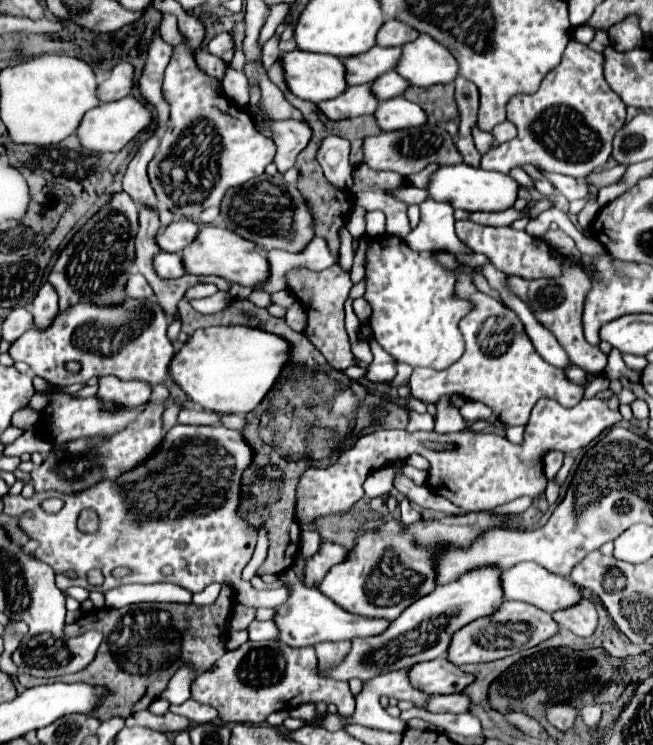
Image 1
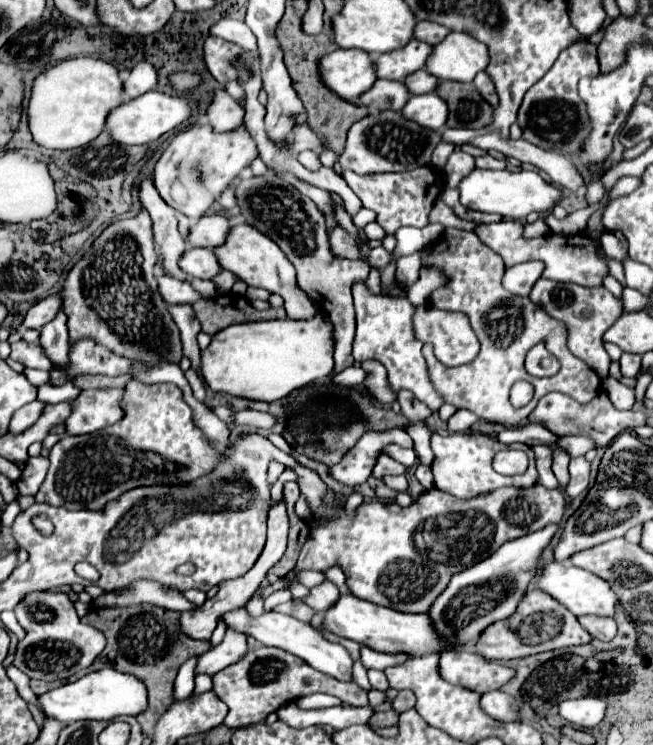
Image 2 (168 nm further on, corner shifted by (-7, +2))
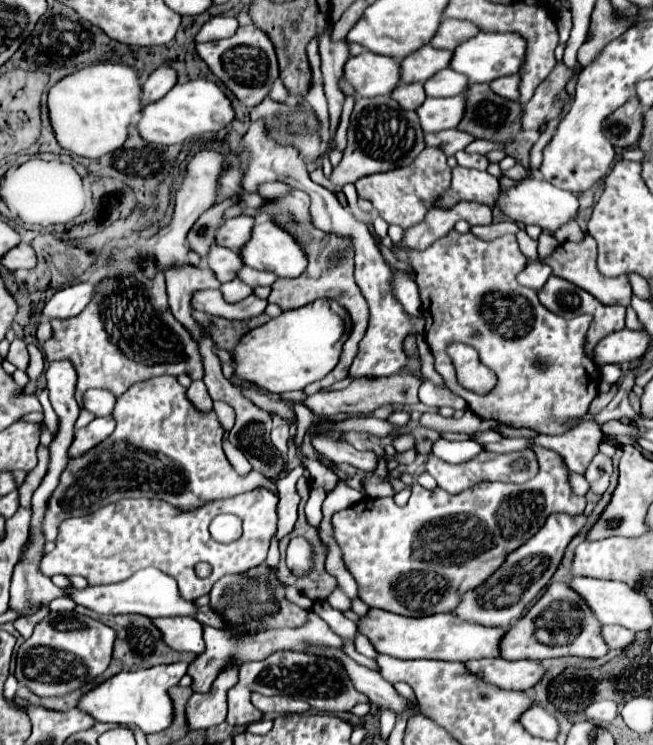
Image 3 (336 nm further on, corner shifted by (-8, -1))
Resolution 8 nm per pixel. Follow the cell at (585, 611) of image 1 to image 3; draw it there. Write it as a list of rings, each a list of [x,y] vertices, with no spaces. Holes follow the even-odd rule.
[[[604,625],[602,635],[604,635],[610,649],[622,649],[624,651],[626,647],[630,647],[634,643],[634,631],[624,629],[620,625]]]

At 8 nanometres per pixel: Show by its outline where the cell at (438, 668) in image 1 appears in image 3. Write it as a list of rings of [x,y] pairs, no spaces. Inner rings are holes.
[[[502,657],[468,661],[466,667],[484,681],[514,691],[532,689],[546,675],[546,667],[540,661],[508,661]]]

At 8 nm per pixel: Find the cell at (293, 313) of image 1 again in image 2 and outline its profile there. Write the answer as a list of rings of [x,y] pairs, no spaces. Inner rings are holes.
[[[249,224],[231,226],[231,234],[227,234],[227,242],[223,242],[223,246],[215,246],[211,252],[215,254],[215,258],[219,258],[221,270],[233,272],[247,286],[265,288],[269,292],[283,296],[285,312],[289,318],[307,320],[317,314],[317,306],[307,298],[307,294],[303,294],[303,290],[299,290],[299,286],[295,282],[293,264],[283,256],[283,252],[279,250],[279,246],[271,238],[267,238],[265,234],[261,234],[253,226],[249,226]]]

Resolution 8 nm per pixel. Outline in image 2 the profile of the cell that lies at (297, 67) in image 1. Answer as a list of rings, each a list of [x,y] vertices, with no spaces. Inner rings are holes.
[[[343,48],[319,58],[319,76],[333,94],[347,100],[367,92],[377,80],[373,60],[367,52]]]

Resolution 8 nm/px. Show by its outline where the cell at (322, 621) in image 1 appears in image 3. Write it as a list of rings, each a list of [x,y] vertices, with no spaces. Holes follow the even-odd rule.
[[[370,609],[366,617],[362,617],[358,631],[364,633],[378,653],[386,653],[398,659],[440,659],[440,661],[470,661],[484,657],[500,657],[500,637],[504,637],[504,627],[486,627],[476,625],[474,621],[460,621],[452,613],[438,613],[428,617],[402,617],[396,613],[388,613],[382,609]]]

